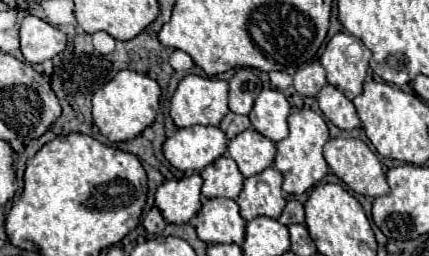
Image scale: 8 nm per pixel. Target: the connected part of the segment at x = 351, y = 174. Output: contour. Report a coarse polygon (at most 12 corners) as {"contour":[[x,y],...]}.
{"contour":[[331,138],[323,156],[353,192],[383,196],[385,172],[357,138]]}

